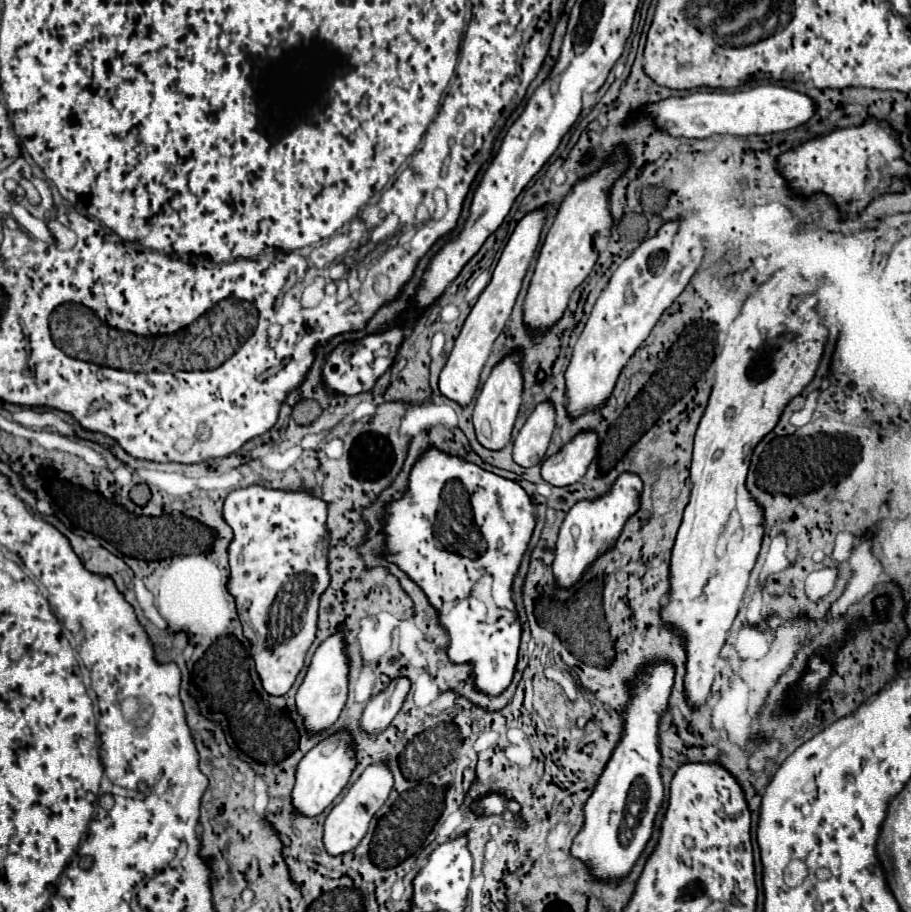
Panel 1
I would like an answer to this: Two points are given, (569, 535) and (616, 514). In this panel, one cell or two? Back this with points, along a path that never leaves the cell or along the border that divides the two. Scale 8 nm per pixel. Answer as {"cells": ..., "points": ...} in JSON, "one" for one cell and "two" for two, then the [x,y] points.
{"cells":"one","points":[[566,525],[587,513],[618,511]]}

